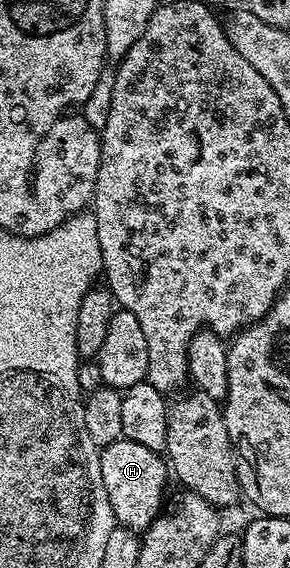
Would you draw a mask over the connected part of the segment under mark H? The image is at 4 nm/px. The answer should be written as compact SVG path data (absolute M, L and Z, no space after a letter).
M121 437L100 451L100 468L102 485L106 485L110 509L117 524L129 531L143 532L162 511L160 498L170 480L170 467L165 456L159 451L146 449L146 445Z

